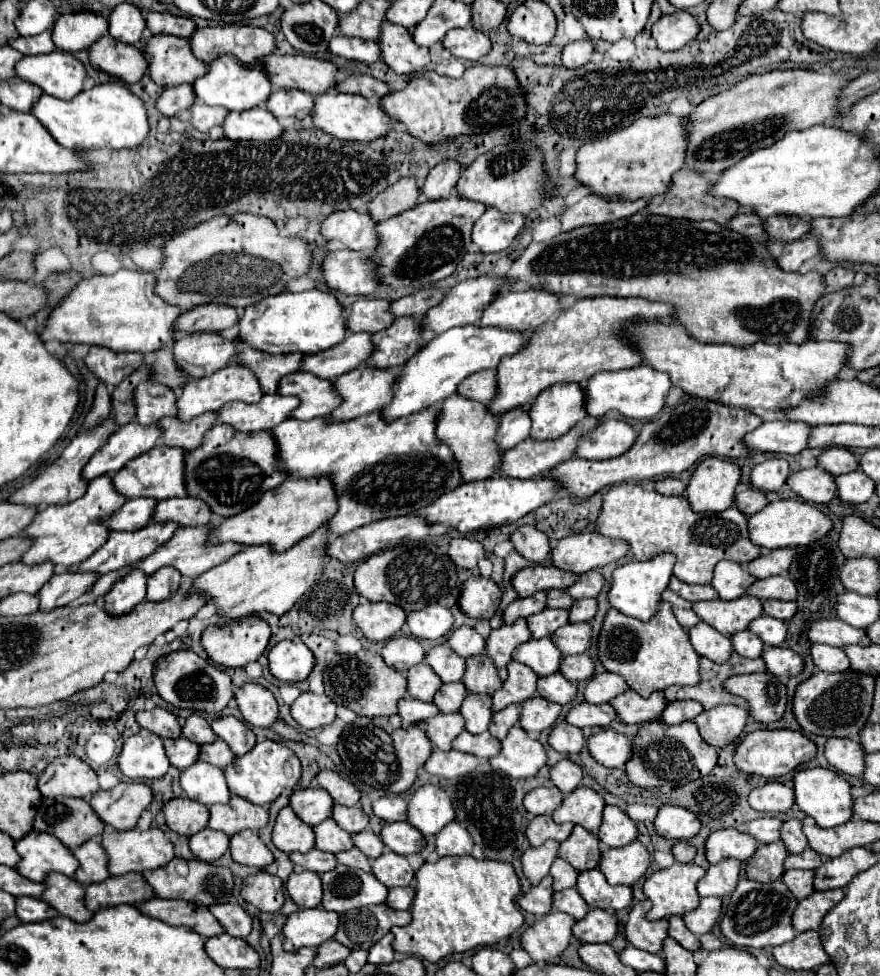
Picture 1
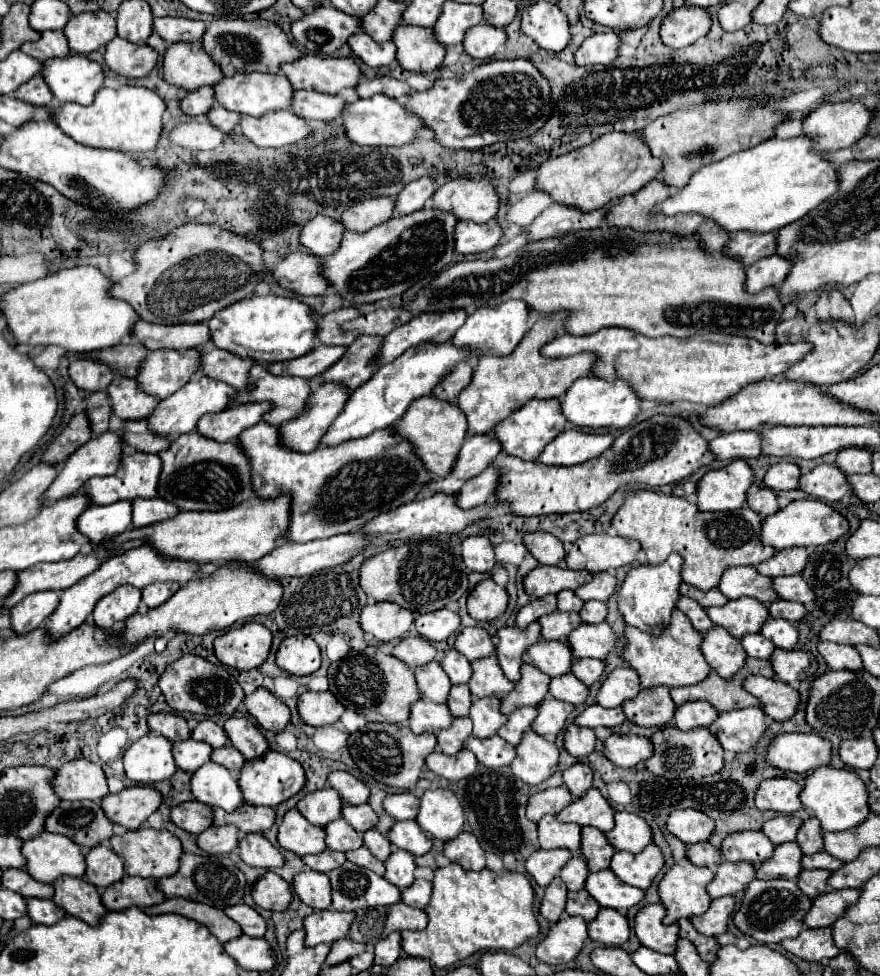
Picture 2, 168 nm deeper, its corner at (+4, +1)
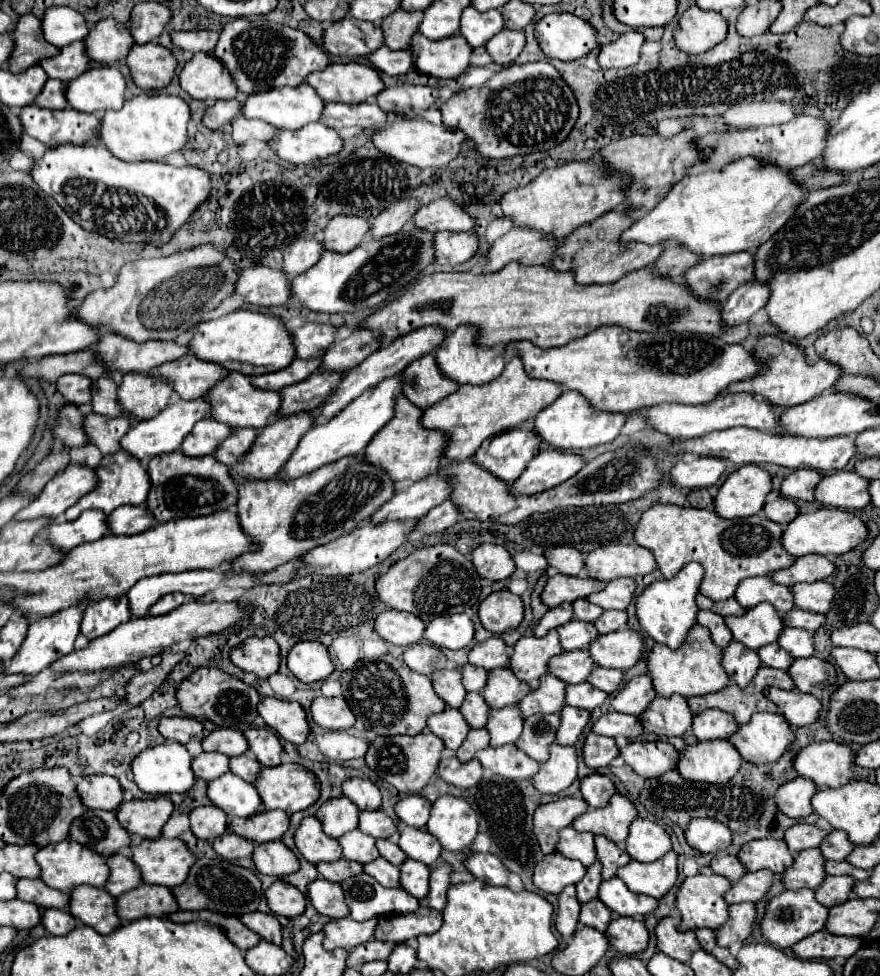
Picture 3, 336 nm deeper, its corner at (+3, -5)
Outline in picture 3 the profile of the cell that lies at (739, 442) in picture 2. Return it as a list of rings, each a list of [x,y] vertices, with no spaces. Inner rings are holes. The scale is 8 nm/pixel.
[[[695,458],[693,462],[679,460],[677,466],[671,468],[669,478],[677,488],[709,488],[717,484],[721,474],[725,472],[727,462],[721,462],[721,458]]]

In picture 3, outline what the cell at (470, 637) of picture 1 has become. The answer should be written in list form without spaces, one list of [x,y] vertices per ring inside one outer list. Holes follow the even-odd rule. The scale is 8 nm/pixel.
[[[491,636],[489,640],[485,640],[481,644],[475,644],[469,650],[469,664],[481,666],[485,670],[509,666],[509,654],[507,654],[505,642],[497,636]]]

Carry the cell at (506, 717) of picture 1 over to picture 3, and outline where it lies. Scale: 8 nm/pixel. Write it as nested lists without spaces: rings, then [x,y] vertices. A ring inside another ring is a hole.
[[[535,714],[525,718],[525,726],[521,738],[515,742],[519,750],[535,758],[537,762],[545,762],[549,756],[549,744],[555,742],[555,732],[559,728],[557,714]]]

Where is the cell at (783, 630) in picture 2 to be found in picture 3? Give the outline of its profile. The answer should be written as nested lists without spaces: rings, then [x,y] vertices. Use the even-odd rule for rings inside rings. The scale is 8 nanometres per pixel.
[[[785,628],[781,632],[781,638],[777,638],[777,644],[783,650],[787,650],[793,658],[809,658],[815,654],[813,634],[801,630],[801,628]]]

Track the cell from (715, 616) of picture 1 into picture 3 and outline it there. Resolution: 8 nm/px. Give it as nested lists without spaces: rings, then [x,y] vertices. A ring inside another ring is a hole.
[[[757,604],[743,616],[725,616],[725,624],[729,626],[733,638],[751,650],[775,642],[783,630],[781,614],[769,604]]]

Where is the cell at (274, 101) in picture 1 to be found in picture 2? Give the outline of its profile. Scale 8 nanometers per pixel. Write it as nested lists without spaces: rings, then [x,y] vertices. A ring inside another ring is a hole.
[[[296,90],[296,96],[292,98],[292,110],[298,116],[304,116],[304,120],[336,120],[342,116],[346,104],[348,100],[342,96],[330,96],[312,90]]]

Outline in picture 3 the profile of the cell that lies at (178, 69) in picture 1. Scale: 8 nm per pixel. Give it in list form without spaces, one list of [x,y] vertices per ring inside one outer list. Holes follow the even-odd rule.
[[[197,52],[179,74],[181,88],[197,100],[221,100],[235,98],[239,94],[231,74],[211,54]]]

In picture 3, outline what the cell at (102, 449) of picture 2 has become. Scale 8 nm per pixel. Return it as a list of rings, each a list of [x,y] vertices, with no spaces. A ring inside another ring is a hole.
[[[69,464],[63,474],[57,474],[47,482],[45,490],[27,508],[23,508],[15,520],[33,520],[39,516],[57,518],[83,494],[93,490],[95,484],[97,474],[93,474],[93,468],[85,464]]]

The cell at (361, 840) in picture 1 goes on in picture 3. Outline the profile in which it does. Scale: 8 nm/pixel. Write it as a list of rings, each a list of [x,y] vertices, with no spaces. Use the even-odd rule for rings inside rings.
[[[377,840],[377,850],[387,862],[391,862],[395,866],[399,866],[407,858],[405,852],[397,844],[391,844],[389,840]]]

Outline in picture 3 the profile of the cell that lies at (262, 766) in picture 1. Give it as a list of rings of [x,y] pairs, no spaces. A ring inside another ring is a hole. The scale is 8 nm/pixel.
[[[301,764],[261,768],[261,778],[253,786],[267,810],[283,810],[285,814],[305,810],[319,798],[317,778]]]

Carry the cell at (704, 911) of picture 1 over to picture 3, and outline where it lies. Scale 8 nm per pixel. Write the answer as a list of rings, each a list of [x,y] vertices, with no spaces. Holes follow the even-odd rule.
[[[751,902],[731,904],[729,922],[725,922],[725,926],[721,926],[721,930],[715,930],[717,944],[727,948],[733,942],[741,942],[751,934],[753,926],[755,926],[755,904],[751,904]]]

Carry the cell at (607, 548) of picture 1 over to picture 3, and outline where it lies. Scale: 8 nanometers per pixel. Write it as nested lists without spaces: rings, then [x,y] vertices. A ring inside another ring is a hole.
[[[605,544],[591,550],[585,558],[585,570],[591,578],[609,582],[613,578],[649,574],[655,568],[653,552],[639,544]]]

